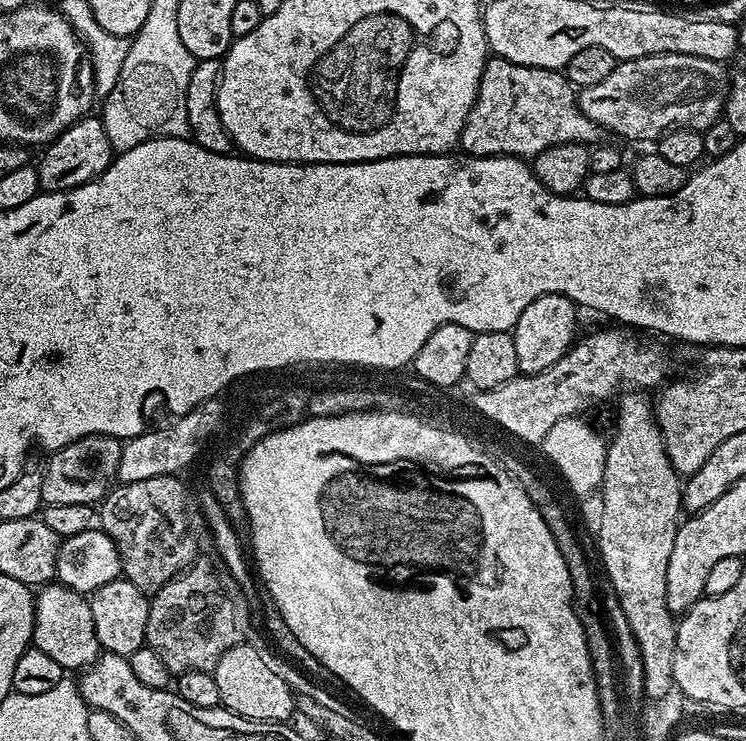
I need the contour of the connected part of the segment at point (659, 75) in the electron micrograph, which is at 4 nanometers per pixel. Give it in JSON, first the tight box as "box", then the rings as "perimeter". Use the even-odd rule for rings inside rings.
{"box":[576,54,730,142],"perimeter":[[[650,54],[646,58],[621,60],[607,78],[595,86],[579,89],[576,105],[605,133],[625,136],[628,140],[649,140],[655,142],[673,128],[689,128],[702,132],[721,119],[724,99],[728,97],[730,79],[727,67],[710,58],[694,58],[694,54]]]}

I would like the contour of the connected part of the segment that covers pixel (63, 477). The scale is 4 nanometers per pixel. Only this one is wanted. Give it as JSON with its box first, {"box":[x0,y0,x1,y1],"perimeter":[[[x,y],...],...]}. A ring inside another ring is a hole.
{"box":[42,434,124,505],"perimeter":[[[94,434],[70,442],[64,448],[51,453],[48,465],[42,468],[42,498],[45,504],[91,504],[99,505],[108,495],[116,480],[116,471],[124,453],[121,441],[112,436]]]}

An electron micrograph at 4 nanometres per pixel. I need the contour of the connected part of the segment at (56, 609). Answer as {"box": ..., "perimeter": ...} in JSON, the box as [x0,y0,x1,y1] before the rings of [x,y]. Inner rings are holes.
{"box":[32,582,102,670],"perimeter":[[[49,582],[35,593],[34,599],[36,618],[32,644],[35,648],[42,650],[42,654],[50,654],[50,658],[65,670],[83,670],[92,664],[102,649],[98,634],[94,632],[94,614],[90,614],[89,597],[59,582]]]}

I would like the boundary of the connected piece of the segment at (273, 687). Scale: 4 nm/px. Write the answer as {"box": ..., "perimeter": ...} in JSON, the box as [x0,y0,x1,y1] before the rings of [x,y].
{"box":[214,642,294,722],"perimeter":[[[245,642],[226,650],[218,658],[214,675],[218,682],[218,694],[223,707],[229,712],[251,720],[270,720],[273,722],[291,721],[294,716],[294,691],[272,669],[272,664],[252,645]]]}

